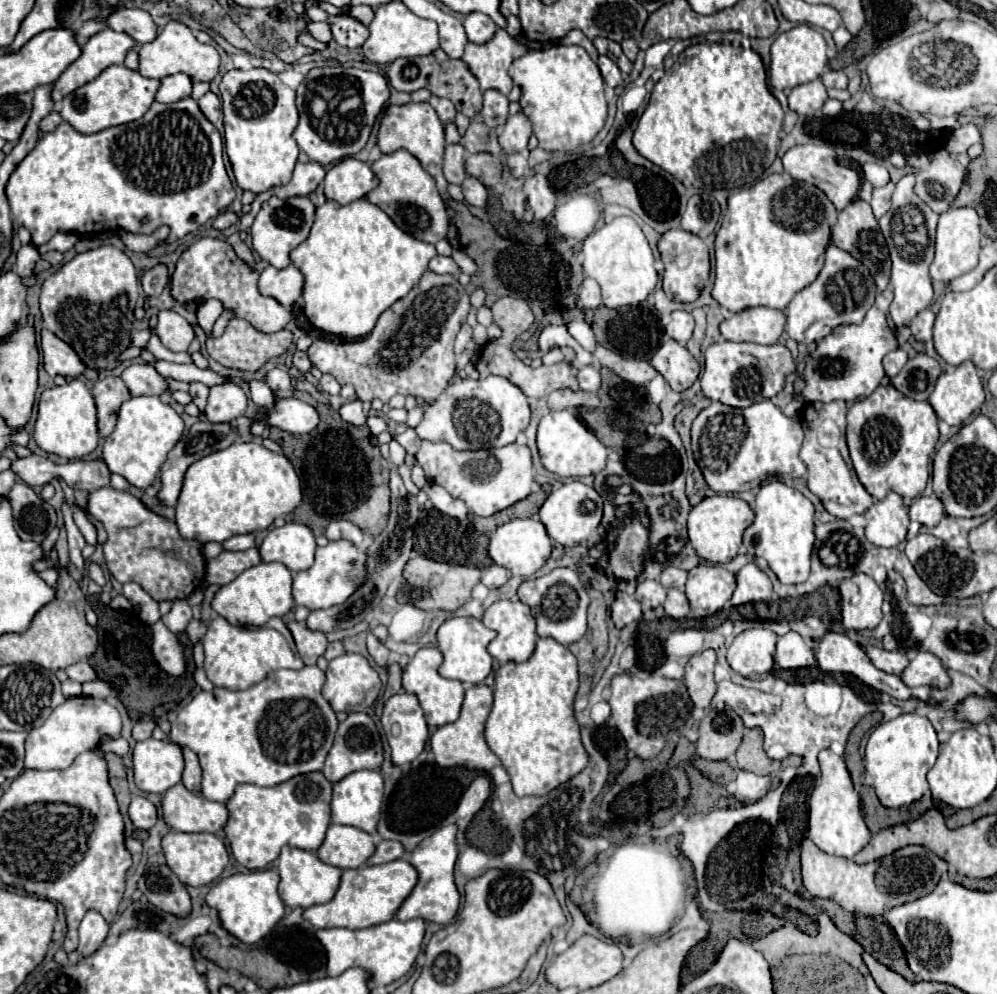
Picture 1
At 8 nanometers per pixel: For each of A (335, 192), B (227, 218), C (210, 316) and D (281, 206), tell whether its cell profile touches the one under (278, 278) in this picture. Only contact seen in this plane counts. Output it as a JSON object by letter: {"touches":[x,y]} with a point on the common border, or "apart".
{"A":"apart","B":"apart","C":"apart","D":{"touches":[280,268]}}

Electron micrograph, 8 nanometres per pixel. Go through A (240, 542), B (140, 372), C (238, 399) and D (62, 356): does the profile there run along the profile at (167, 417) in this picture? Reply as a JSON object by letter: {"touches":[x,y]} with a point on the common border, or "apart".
{"A":"apart","B":{"touches":[147,395]},"C":"apart","D":"apart"}

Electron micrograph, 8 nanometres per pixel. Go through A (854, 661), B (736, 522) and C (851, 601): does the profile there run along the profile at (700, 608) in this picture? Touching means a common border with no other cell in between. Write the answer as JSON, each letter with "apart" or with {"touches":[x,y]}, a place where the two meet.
{"A":"apart","B":{"touches":[713,563]},"C":"apart"}

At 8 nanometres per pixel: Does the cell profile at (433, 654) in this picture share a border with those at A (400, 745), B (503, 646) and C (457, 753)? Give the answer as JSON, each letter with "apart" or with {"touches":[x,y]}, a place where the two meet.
{"A":{"touches":[420,705]},"B":"apart","C":{"touches":[459,715]}}

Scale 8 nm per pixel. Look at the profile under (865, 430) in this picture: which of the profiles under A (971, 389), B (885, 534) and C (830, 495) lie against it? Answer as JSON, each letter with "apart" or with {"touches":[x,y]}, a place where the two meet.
{"A":{"touches":[933,409]},"B":{"touches":[895,492]},"C":{"touches":[850,458]}}

